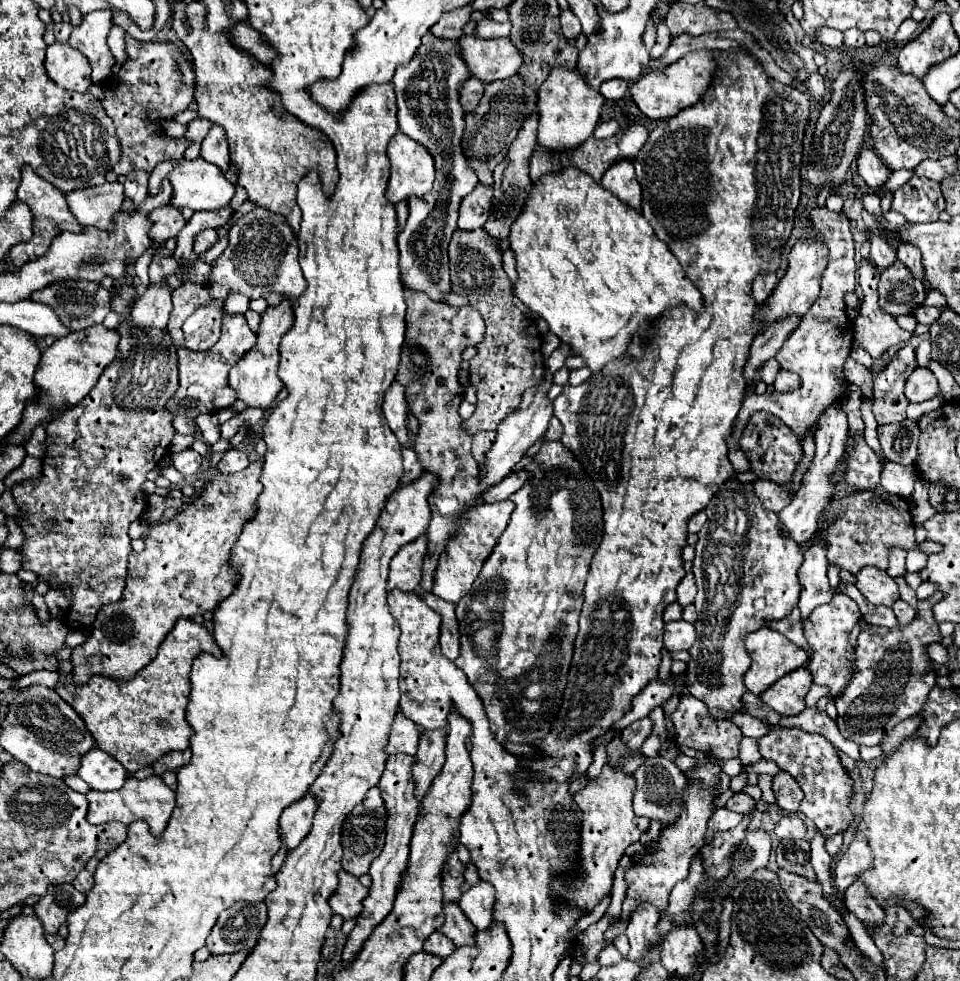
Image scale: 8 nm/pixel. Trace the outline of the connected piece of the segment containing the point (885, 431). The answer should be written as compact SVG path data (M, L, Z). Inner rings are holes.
M905 420L899 424L885 424L877 428L877 434L887 460L901 462L905 466L915 462L919 442L919 428L915 422Z

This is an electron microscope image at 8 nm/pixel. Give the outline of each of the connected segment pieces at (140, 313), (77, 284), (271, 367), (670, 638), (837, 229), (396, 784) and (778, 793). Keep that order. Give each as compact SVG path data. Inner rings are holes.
M165 282L151 286L145 294L135 302L131 310L131 326L133 328L159 328L167 330L167 320L171 314L171 292Z
M87 280L61 282L57 288L35 292L31 298L49 304L69 330L83 330L99 324L111 310L109 292L97 282Z
M287 298L277 308L267 308L267 312L261 314L261 326L257 330L255 348L251 348L251 352L247 352L247 356L243 356L243 360L239 360L239 364L235 364L235 368L231 368L231 372L229 372L229 384L231 384L231 388L235 388L237 400L243 400L247 406L261 408L261 410L267 410L271 406L271 402L283 388L283 382L277 376L279 340L285 332L291 330L293 322L295 322L293 310L291 310L291 302Z
M677 620L677 622L667 622L665 624L665 648L669 652L677 652L677 650L689 650L691 644L695 642L695 626L685 622L685 620Z
M826 207L813 208L808 217L809 228L815 230L815 234L823 240L825 248L829 250L829 264L821 278L821 292L815 304L809 308L809 312L801 318L799 326L787 340L783 342L783 348L779 348L775 360L781 364L781 368L797 372L801 376L801 388L791 394L771 394L771 400L755 400L753 392L747 392L743 400L743 408L737 416L733 436L729 438L729 456L735 472L745 472L749 468L747 458L739 450L739 434L741 434L741 422L747 422L747 418L757 410L767 410L771 414L777 414L779 420L783 420L791 430L795 430L799 436L807 428L815 428L817 418L821 416L823 408L833 404L835 400L843 398L847 392L847 382L843 376L843 364L849 358L851 344L853 344L853 322L847 318L845 312L845 294L855 292L855 242L849 226L847 214L829 212Z
M395 754L387 758L387 766L385 772L379 780L379 790L381 796L387 804L387 840L385 846L381 850L381 854L373 860L371 864L371 890L369 896L363 900L363 912L357 918L357 926L353 928L353 932L347 936L347 944L343 950L343 960L351 962L357 952L359 946L363 946L363 940L367 940L367 936L373 932L373 928L391 912L395 894L397 894L397 886L401 880L401 874L407 866L407 858L409 858L409 840L413 834L413 824L417 818L417 810L419 810L419 802L413 796L413 780L411 780L411 764L413 764L413 756L403 756L403 754Z
M777 772L773 776L773 792L775 792L775 802L789 810L789 812L797 812L799 810L799 802L803 800L803 792L799 788L799 784L787 774L787 772Z

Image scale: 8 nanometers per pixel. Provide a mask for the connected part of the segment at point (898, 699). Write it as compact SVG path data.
M935 592L927 600L917 604L917 618L909 626L897 626L893 630L881 626L869 626L857 638L855 646L855 664L853 664L853 682L845 688L843 696L835 700L837 706L837 728L855 744L877 746L881 738L899 722L913 718L923 708L931 688L935 686L937 676L921 676L933 674L929 668L929 656L925 654L925 646L931 642L939 642L941 634L937 630L937 622L933 620L933 604L941 598L941 592Z

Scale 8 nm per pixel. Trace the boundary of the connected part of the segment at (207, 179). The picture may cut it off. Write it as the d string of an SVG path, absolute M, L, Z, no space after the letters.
M201 156L197 160L171 160L161 162L155 166L155 170L151 172L149 176L149 192L151 196L159 192L159 186L161 186L161 180L163 178L169 178L171 184L173 184L173 198L171 198L171 204L177 206L177 208L183 208L183 206L189 206L191 210L221 210L225 206L229 206L233 194L235 194L235 186L221 174L221 170L213 164L209 164L207 160L203 160Z

